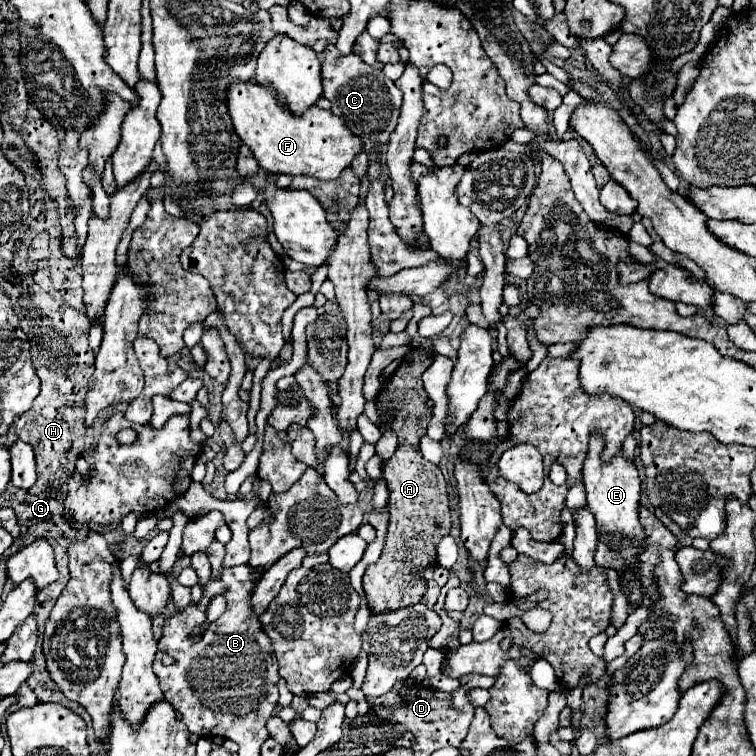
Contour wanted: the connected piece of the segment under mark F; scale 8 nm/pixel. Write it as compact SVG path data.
M233 80L225 94L235 134L251 148L259 166L271 174L305 174L321 180L335 180L361 148L361 140L353 136L349 128L345 128L345 122L337 120L331 110L311 106L305 114L297 116L277 102L279 98L271 84Z

